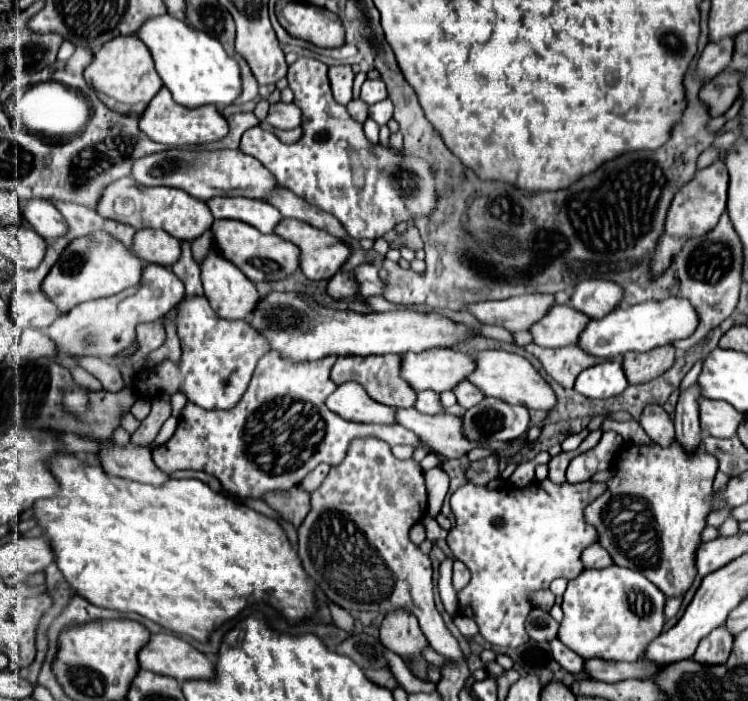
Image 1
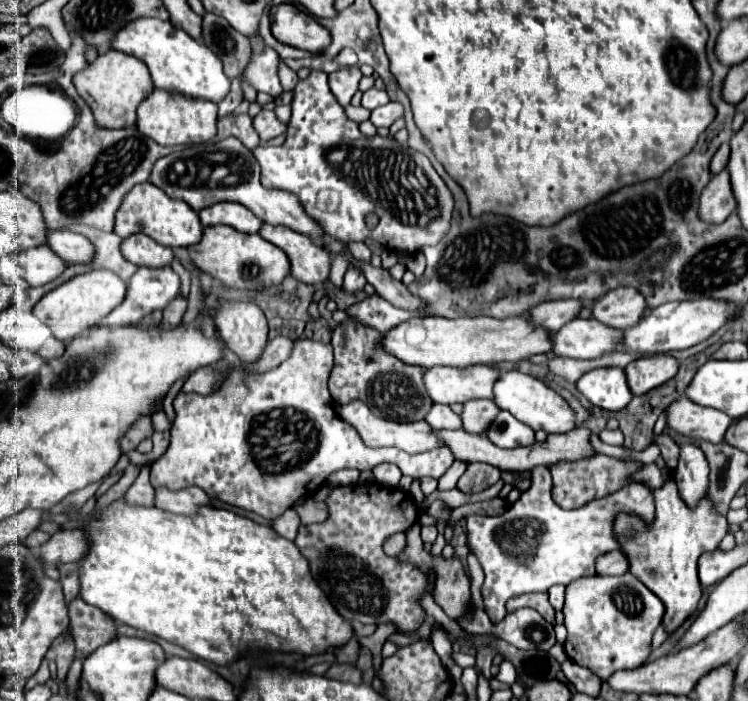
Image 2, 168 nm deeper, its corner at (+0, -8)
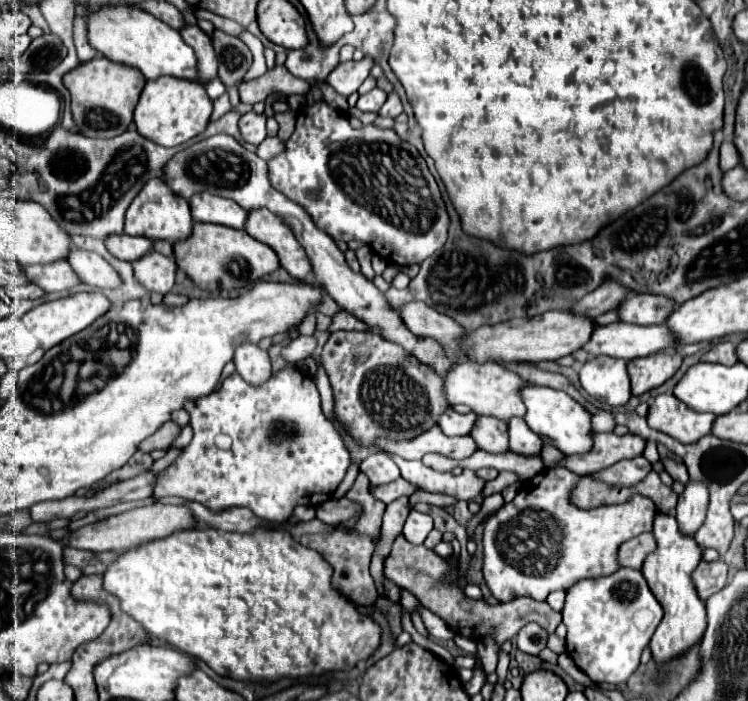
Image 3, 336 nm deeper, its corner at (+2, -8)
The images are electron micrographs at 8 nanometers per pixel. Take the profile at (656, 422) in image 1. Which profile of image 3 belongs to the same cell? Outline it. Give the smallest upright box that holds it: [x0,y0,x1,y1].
[662,459,688,485]

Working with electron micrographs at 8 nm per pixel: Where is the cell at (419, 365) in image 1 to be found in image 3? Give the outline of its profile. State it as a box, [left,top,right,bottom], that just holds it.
[444,361,526,421]

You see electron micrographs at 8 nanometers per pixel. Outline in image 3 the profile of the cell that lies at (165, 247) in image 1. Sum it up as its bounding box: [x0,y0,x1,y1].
[106,233,152,263]

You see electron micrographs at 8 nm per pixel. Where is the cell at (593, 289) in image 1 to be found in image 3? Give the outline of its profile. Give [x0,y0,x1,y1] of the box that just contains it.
[620,293,674,325]

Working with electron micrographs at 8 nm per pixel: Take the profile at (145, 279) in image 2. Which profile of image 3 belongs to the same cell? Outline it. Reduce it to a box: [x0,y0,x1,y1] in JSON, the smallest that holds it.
[132,251,176,293]

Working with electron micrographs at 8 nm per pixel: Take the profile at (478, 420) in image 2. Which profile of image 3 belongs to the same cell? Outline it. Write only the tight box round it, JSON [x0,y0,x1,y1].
[470,417,508,453]

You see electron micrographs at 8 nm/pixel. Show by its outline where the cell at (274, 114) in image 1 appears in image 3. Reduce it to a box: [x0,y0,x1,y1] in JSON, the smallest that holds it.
[238,111,266,145]

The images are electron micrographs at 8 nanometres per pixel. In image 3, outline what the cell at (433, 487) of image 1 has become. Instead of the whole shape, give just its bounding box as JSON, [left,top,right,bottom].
[370,479,416,503]

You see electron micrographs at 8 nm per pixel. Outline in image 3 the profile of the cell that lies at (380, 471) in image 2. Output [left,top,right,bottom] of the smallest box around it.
[360,453,400,485]

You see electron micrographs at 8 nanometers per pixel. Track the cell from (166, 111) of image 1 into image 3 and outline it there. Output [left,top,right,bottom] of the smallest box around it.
[134,75,212,147]

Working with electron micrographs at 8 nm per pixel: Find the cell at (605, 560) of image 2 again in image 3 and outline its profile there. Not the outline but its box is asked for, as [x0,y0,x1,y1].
[618,533,656,569]

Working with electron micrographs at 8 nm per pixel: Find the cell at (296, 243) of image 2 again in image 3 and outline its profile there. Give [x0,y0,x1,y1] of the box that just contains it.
[244,207,312,281]

